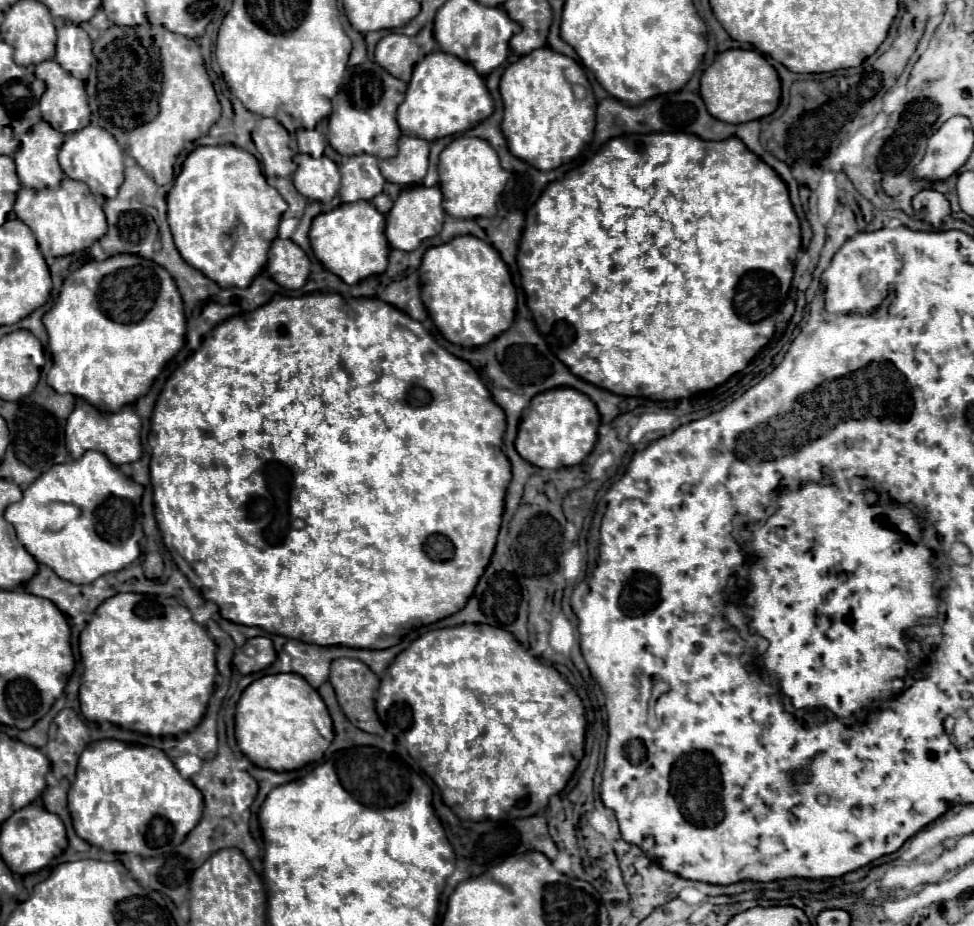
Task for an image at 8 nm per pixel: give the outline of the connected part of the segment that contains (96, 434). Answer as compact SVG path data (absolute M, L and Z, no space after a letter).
M78 401L66 423L66 449L74 459L78 459L84 451L94 449L94 451L108 455L108 459L112 459L112 463L116 465L138 461L142 455L140 417L134 413L130 405L120 409L118 413L102 413L90 403Z

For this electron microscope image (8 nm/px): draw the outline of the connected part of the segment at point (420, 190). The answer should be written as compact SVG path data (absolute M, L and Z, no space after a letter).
M424 185L408 187L398 195L398 199L394 201L392 209L386 215L386 239L392 249L414 251L414 249L418 249L418 245L424 239L440 233L442 219L444 219L442 191L438 185L434 185L434 187L424 187Z

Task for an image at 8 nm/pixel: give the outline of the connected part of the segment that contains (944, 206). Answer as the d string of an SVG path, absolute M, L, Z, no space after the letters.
M922 189L920 193L916 193L912 199L912 207L918 219L928 221L934 227L940 227L942 219L950 213L948 199L940 191L934 191L934 189Z

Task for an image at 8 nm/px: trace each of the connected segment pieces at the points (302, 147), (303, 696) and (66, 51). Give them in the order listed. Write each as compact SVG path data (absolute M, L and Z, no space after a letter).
M298 129L294 133L299 152L308 153L312 157L320 157L327 145L324 135L317 129Z
M296 673L264 675L250 683L236 705L236 741L240 751L258 767L272 771L294 771L306 763L320 761L332 742L332 719L318 691Z
M74 23L64 25L58 29L58 43L56 43L56 57L54 57L68 73L76 75L78 79L86 79L92 65L92 43L88 33Z

